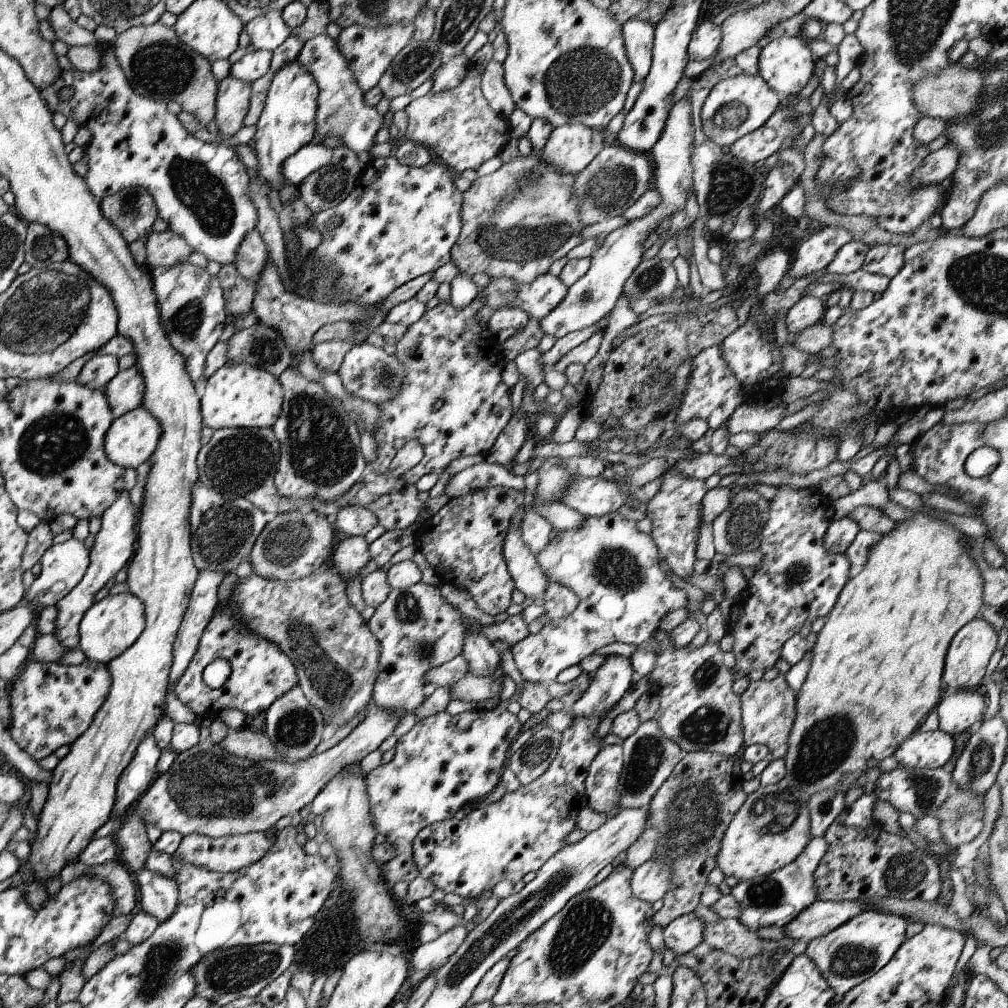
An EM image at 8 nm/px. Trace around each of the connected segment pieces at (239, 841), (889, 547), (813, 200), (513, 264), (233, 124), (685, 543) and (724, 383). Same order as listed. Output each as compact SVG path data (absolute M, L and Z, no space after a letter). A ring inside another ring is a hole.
M251 832L251 834L237 834L237 836L221 836L221 838L209 838L209 836L197 836L197 834L189 834L181 840L181 844L177 846L175 854L181 862L189 862L193 866L201 866L207 868L209 872L237 872L257 860L261 860L261 856L273 846L275 836L265 836L265 832Z
M929 508L931 516L927 512L913 512L911 516L907 516L907 520L901 520L899 524L895 522L895 528L887 534L883 534L877 544L873 544L869 548L869 556L865 566L861 568L861 572L857 576L853 576L845 588L841 588L835 606L831 608L825 624L821 626L821 630L817 632L817 636L811 636L811 658L809 658L809 672L803 680L803 684L799 686L799 692L795 696L795 718L787 736L787 752L783 756L783 764L785 764L785 776L781 782L777 782L775 790L777 792L793 792L801 798L811 798L815 792L821 790L839 790L839 792L849 792L849 788L855 786L863 786L869 782L875 782L881 772L879 772L879 762L893 756L893 752L899 748L901 742L905 742L911 734L915 734L919 730L919 726L925 722L927 714L931 710L935 710L935 706L941 702L943 692L941 692L941 676L943 676L943 666L945 666L945 654L947 648L951 644L951 640L955 638L957 630L963 628L965 624L969 624L971 620L977 618L977 614L981 614L983 610L983 578L979 576L975 564L969 560L967 552L965 552L965 540L963 536L935 520L935 508Z
M815 134L815 136L809 140L807 148L803 150L805 168L803 168L801 176L797 178L797 184L799 184L799 188L803 190L803 198L805 198L805 206L803 206L803 220L805 220L805 222L811 222L811 220L813 220L813 222L823 224L825 228L827 228L827 226L831 226L831 228L843 228L843 230L847 230L849 234L853 234L853 242L863 242L869 250L875 248L875 246L891 246L891 244L893 244L893 246L903 246L903 248L907 250L909 246L913 246L913 244L917 244L917 242L933 242L935 238L939 238L939 228L933 230L933 228L929 226L929 220L925 220L917 230L913 230L913 232L909 232L909 234L889 234L889 232L885 232L885 230L881 230L881 228L877 226L877 222L875 222L873 216L865 216L865 214L861 214L861 216L839 216L839 214L833 214L831 210L827 210L827 208L825 208L825 202L819 200L821 190L815 188L815 172L817 172L819 166L821 166L821 146L823 146L823 142L825 142L825 136Z
M531 150L529 156L513 156L501 164L493 174L481 176L461 194L461 234L451 248L451 262L457 266L459 274L467 274L469 278L475 274L487 274L489 278L509 278L515 284L531 284L537 276L549 272L549 266L555 260L567 256L569 250L579 246L583 238L579 232L583 230L579 218L579 204L573 196L575 176L559 174L551 164L541 160L541 152Z
M223 78L217 86L215 98L215 126L221 134L233 136L239 132L241 120L249 110L249 94L251 86L237 78Z
M665 464L661 470L661 486L657 494L645 504L645 518L651 522L651 540L657 548L657 556L663 564L681 580L689 578L693 572L695 562L695 546L701 528L701 500L707 494L705 480L685 478L673 470L673 464Z
M713 344L705 350L701 350L695 358L693 358L693 366L691 366L691 380L687 380L687 388L683 392L677 416L673 420L673 426L685 424L691 418L699 418L705 420L709 430L719 428L719 424L727 422L729 416L743 404L743 390L737 384L733 372L729 370L727 362L721 356L721 348L719 344Z

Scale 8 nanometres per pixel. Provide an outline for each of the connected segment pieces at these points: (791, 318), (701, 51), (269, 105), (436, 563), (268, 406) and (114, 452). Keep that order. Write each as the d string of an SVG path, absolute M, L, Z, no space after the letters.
M803 296L785 314L787 334L795 334L795 332L799 332L803 328L809 328L813 324L821 324L823 316L825 316L823 298Z
M719 20L717 22L703 22L691 34L691 40L687 44L687 60L701 62L701 60L709 58L713 52L717 52L719 44L721 44Z
M297 60L279 68L269 80L269 90L249 150L251 158L257 160L257 176L277 192L285 184L285 178L281 176L283 160L301 150L305 144L309 144L315 134L317 94L319 90L315 86L311 72L307 72L301 64L297 64Z
M483 488L449 500L417 534L417 552L443 582L461 586L475 606L489 616L507 612L515 590L503 558L503 540L509 522L525 516L523 492L507 488Z
M225 364L215 370L203 388L199 398L201 424L213 432L225 428L271 428L283 408L283 390L279 380L249 364Z
M135 408L107 428L103 438L103 452L107 460L123 470L137 470L155 452L161 436L161 424L145 408Z

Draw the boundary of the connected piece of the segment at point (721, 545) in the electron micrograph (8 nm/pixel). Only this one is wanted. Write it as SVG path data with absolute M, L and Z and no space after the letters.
M741 490L733 494L729 506L711 524L715 552L721 556L733 556L733 554L757 550L765 520L767 520L767 502L755 490Z

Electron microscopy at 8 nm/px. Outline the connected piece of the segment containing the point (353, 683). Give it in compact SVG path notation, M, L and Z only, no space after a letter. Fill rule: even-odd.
M327 564L321 570L309 574L307 578L291 580L287 584L271 582L255 574L237 580L239 582L233 586L229 598L217 602L215 614L219 614L221 608L231 610L233 618L239 624L243 624L247 632L253 632L273 642L285 654L285 658L289 658L289 662L297 672L297 686L301 688L305 700L321 712L325 726L331 724L335 730L339 730L341 726L349 724L359 712L363 712L371 702L371 690L377 674L379 644L375 636L371 636L367 622L361 618L361 614L349 604L345 596L347 588L337 570L331 564Z

